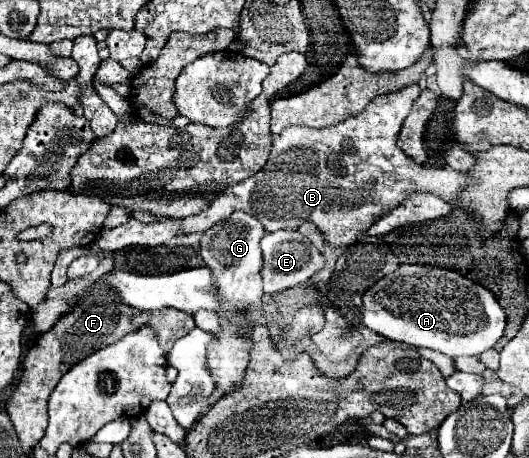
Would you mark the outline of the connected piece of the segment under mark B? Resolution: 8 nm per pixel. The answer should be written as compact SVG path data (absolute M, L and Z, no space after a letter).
M412 84L398 92L380 94L362 114L350 116L328 128L284 128L272 140L272 152L266 166L254 176L228 186L202 214L182 220L156 220L150 224L130 218L122 226L100 230L96 244L106 252L128 246L160 246L180 234L206 232L234 210L242 210L258 218L268 232L282 228L296 230L302 222L310 220L322 230L330 248L342 250L366 234L382 214L398 208L410 194L432 192L444 202L456 204L466 186L474 182L472 176L452 168L422 166L398 148L400 126L412 112L412 104L420 92L422 88Z

